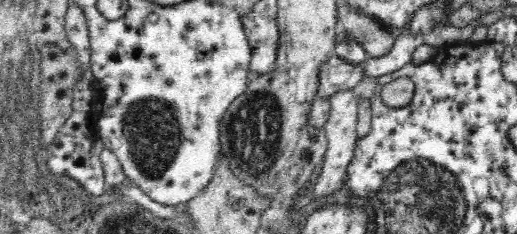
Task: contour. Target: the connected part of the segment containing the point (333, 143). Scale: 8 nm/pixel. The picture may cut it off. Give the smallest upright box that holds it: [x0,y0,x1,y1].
[311,87,358,197]

